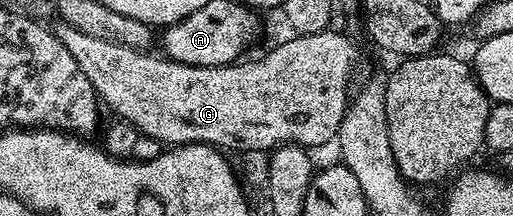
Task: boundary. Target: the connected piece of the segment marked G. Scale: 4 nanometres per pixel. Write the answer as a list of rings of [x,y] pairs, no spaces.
[[[59,24],[56,32],[60,43],[72,51],[72,59],[98,92],[101,104],[111,109],[115,118],[131,124],[143,137],[161,141],[166,147],[185,147],[195,143],[203,145],[231,145],[239,151],[257,149],[273,151],[282,145],[328,144],[338,135],[338,128],[346,114],[347,104],[352,96],[350,72],[358,53],[354,45],[342,33],[327,31],[303,37],[291,36],[291,41],[278,45],[267,57],[259,61],[239,60],[232,65],[200,67],[171,61],[165,56],[153,57],[153,52],[120,47],[120,43],[107,43],[76,31],[76,27]]]

